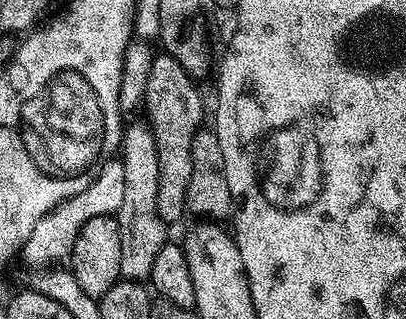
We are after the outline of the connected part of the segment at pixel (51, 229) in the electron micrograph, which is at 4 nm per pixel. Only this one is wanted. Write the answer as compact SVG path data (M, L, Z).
M108 160L93 180L93 184L85 188L85 192L77 192L77 196L67 198L57 209L51 210L41 220L37 220L37 228L33 228L29 240L23 245L22 257L27 257L32 262L30 265L35 268L58 263L58 258L66 259L74 248L83 225L93 220L93 216L114 215L124 200L125 168L122 161Z

